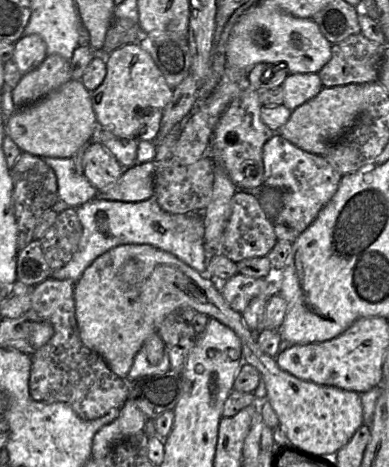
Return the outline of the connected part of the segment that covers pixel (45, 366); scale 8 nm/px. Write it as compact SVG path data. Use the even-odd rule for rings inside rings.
M48 278L32 289L29 311L48 321L54 333L52 338L31 356L29 391L35 401L65 403L81 419L91 421L104 416L112 408L121 408L128 399L128 386L127 380L119 378L98 353L91 351L82 343L75 317L74 286L75 284L68 280Z

